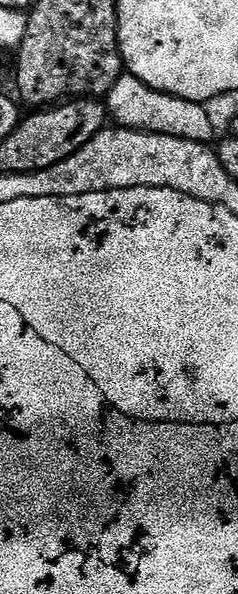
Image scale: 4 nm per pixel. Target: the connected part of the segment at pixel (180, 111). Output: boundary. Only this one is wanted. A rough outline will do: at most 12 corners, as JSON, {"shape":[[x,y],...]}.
{"shape":[[129,73],[105,97],[124,130],[204,145],[204,104],[155,91]]}

